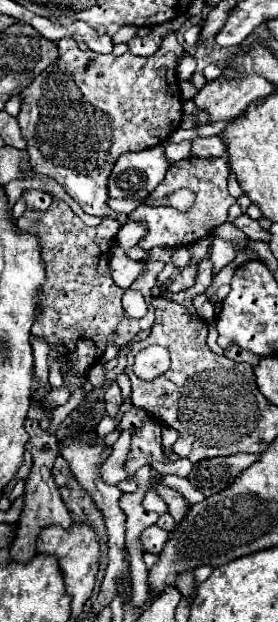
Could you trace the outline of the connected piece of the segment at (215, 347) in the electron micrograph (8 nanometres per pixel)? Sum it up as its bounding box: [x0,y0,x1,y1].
[201,319,224,356]

